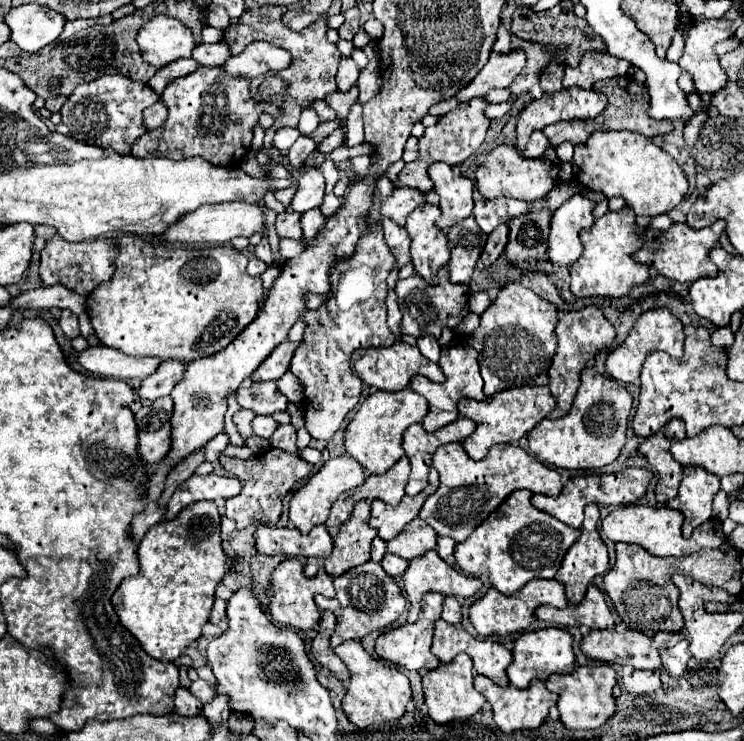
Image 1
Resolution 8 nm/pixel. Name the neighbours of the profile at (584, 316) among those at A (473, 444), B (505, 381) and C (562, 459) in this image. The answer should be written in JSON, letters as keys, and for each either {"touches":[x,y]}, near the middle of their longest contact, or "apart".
{"A":{"touches":[553,397]},"B":{"touches":[555,349]},"C":{"touches":[574,397]}}

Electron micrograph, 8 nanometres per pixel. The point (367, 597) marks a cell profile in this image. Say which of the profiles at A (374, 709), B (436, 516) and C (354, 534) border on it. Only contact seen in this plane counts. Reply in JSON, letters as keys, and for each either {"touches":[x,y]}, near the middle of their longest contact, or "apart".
{"A":{"touches":[345,642]},"B":"apart","C":{"touches":[352,568]}}

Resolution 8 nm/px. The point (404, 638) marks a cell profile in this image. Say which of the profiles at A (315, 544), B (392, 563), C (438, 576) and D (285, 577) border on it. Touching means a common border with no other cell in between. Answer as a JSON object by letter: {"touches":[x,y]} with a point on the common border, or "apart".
{"A":"apart","B":"apart","C":{"touches":[420,603]},"D":"apart"}

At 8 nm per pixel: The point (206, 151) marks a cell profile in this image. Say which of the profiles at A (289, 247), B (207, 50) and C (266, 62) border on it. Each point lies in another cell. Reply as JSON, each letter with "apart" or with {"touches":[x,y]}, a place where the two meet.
{"A":"apart","B":{"touches":[210,66]},"C":{"touches":[233,74]}}

